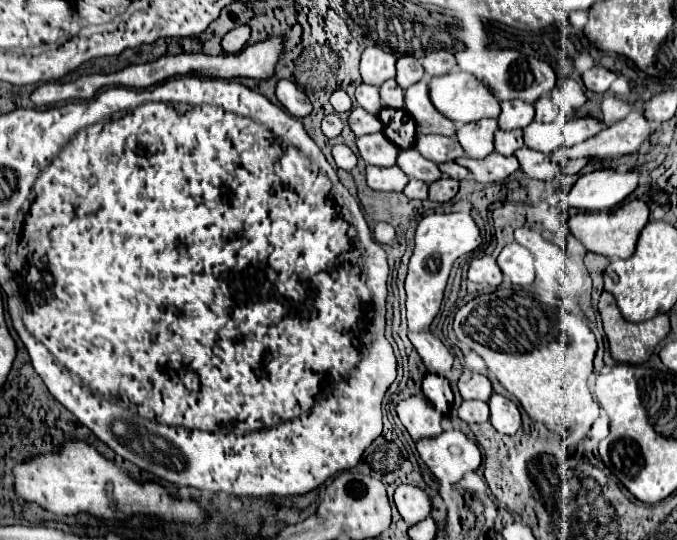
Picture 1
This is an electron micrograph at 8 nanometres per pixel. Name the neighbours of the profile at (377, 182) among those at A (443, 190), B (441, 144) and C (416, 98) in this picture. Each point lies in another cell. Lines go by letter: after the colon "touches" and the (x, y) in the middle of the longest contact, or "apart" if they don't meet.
A: apart
B: apart
C: apart

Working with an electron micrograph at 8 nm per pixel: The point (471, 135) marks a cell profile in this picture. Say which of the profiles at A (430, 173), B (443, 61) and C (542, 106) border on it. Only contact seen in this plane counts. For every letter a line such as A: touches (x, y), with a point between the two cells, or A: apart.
A: apart
B: apart
C: apart

